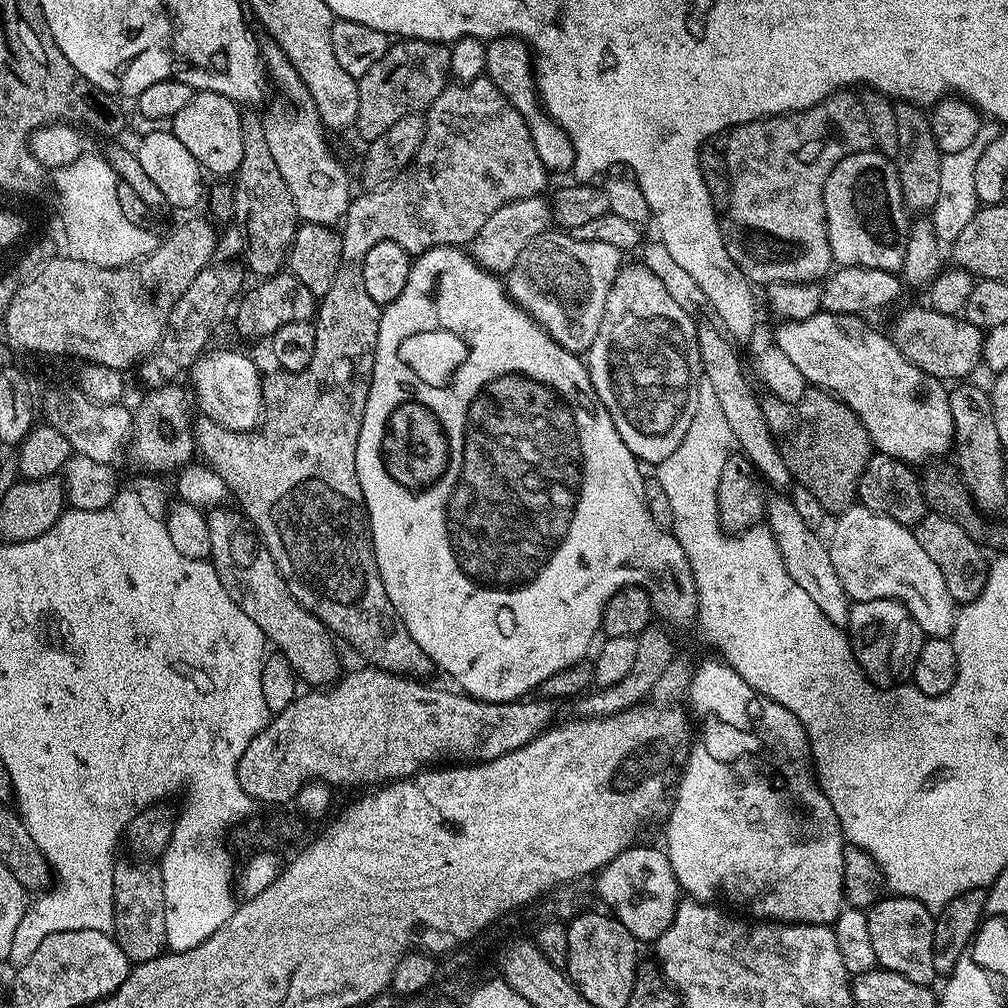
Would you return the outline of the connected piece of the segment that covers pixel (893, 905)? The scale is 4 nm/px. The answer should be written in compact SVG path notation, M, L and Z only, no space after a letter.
M885 895L878 903L867 909L870 926L870 942L879 967L887 972L902 974L915 984L931 985L937 979L934 970L934 928L933 909L927 908L909 896Z

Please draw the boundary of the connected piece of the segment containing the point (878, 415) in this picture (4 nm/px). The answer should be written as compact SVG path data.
M823 310L805 320L786 320L779 325L781 328L776 332L774 348L790 357L790 362L794 362L802 378L806 378L813 389L829 392L831 396L836 396L843 404L850 406L850 410L854 410L866 434L872 439L876 452L913 466L947 457L944 455L953 451L956 431L954 418L950 414L949 389L945 381L914 366L914 362L907 360L898 346L893 344L891 335L884 333L883 336L882 333L875 332L864 320L867 319Z

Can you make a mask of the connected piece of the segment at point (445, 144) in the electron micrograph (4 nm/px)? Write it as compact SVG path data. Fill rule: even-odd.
M487 74L467 82L449 83L448 87L444 88L438 94L438 98L434 98L434 102L426 109L422 146L418 146L416 157L411 164L404 171L398 173L395 178L388 180L380 187L361 191L361 196L360 193L353 195L352 202L348 206L348 213L344 215L342 221L342 231L340 232L342 250L338 262L338 274L334 274L334 283L330 285L330 290L319 301L316 309L314 317L316 325L314 358L310 358L310 366L306 366L306 370L301 372L275 370L276 372L270 373L269 376L267 373L263 377L266 415L255 430L251 432L226 430L222 426L218 426L218 422L207 418L197 419L192 429L192 440L196 443L195 455L207 467L212 468L214 474L218 474L218 478L222 478L225 489L231 495L232 492L236 495L245 512L243 512L243 515L250 521L251 527L258 533L262 543L267 546L268 552L274 558L274 562L282 574L282 578L288 583L288 589L293 598L301 606L307 608L309 612L313 612L328 627L328 631L332 633L333 637L339 638L341 641L344 639L354 651L361 652L368 659L365 661L371 667L381 668L384 672L395 672L408 678L428 678L428 675L434 672L434 665L431 658L422 650L422 646L418 646L418 642L414 642L414 638L410 638L410 630L406 630L406 626L400 621L394 606L388 600L378 570L376 555L372 549L372 533L368 527L368 508L364 505L362 486L358 482L358 470L356 469L358 434L362 430L362 418L366 414L366 398L370 394L370 386L372 385L372 371L374 370L374 358L378 346L378 326L380 325L380 313L382 311L381 305L376 304L374 298L370 298L370 294L366 294L366 286L362 283L362 262L366 262L366 254L374 246L378 246L378 242L398 242L398 246L402 246L402 250L406 250L409 254L428 252L432 248L455 248L471 245L473 238L478 234L478 230L482 230L482 226L486 226L490 214L502 210L502 206L506 206L515 200L525 200L531 196L541 195L545 191L543 188L547 186L548 179L550 179L550 173L544 167L542 158L538 158L538 150L534 150L534 142L530 138L530 130L526 126L522 114L518 114L516 107L500 93L498 86L494 86L494 82Z

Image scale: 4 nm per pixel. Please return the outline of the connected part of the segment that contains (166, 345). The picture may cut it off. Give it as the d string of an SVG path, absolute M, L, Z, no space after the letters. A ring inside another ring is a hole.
M213 263L200 271L198 278L194 278L194 282L190 282L190 286L186 286L186 290L174 302L172 311L168 313L168 323L154 353L156 368L164 375L165 381L175 381L183 372L185 375L196 359L204 355L209 347L208 339L215 334L216 327L224 320L224 311L233 307L234 301L245 287L246 272L241 265L240 268L236 264Z

